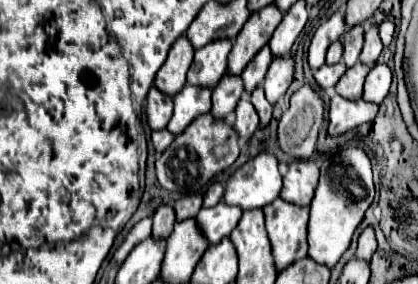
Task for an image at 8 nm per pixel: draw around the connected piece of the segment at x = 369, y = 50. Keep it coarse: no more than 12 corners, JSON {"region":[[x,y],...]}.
{"region":[[365,24],[361,62],[373,66],[383,50],[377,26]]}

